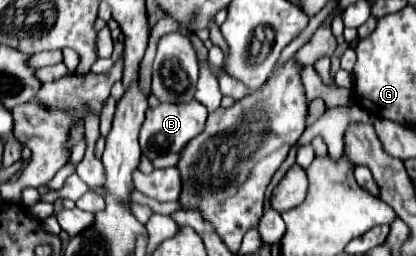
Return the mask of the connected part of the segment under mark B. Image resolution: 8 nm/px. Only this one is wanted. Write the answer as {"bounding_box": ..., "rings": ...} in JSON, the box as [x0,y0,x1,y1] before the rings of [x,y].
{"bounding_box":[140,100,208,160],"rings":[[[190,100],[188,104],[160,104],[156,108],[148,108],[146,120],[140,128],[140,148],[152,160],[160,152],[180,152],[186,142],[190,142],[200,130],[204,130],[208,118],[208,110],[198,100]]]}

